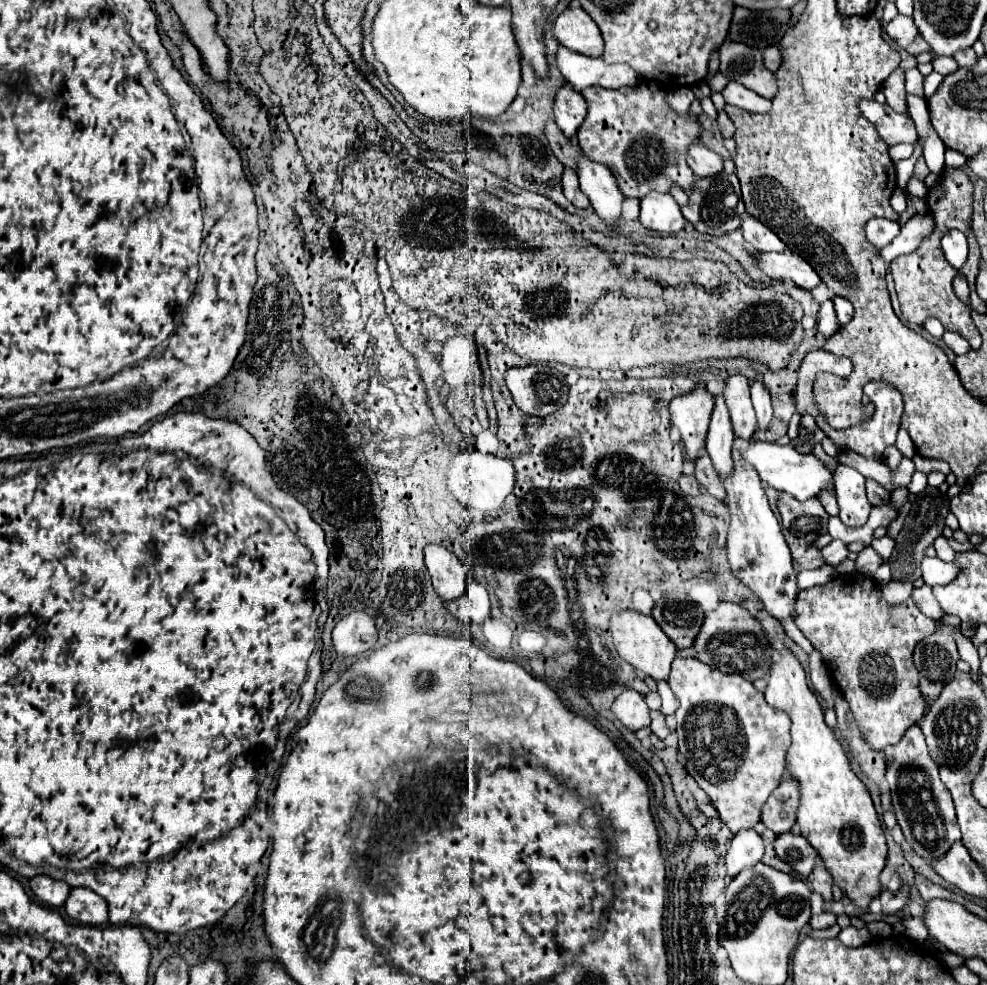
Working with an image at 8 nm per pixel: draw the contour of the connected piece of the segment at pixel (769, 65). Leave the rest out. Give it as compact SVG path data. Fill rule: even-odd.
M771 46L771 48L765 48L763 52L763 62L765 62L765 68L771 70L771 72L777 72L779 64L781 64L781 52L777 46Z

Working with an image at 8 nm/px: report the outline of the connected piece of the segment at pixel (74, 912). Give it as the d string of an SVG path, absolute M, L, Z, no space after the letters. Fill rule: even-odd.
M73 888L65 902L65 912L77 924L85 926L107 924L107 902L89 888Z

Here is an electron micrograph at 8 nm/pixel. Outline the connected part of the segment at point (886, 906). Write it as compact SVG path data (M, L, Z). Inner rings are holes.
M901 888L897 894L883 890L879 894L879 900L881 900L881 912L887 916L893 916L895 912L899 912L909 902L909 894L907 894L907 888Z

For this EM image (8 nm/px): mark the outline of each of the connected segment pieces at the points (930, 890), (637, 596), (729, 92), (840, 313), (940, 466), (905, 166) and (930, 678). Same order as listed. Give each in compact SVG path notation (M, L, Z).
M915 874L915 886L917 886L917 890L919 890L923 900L933 900L933 898L949 898L949 900L953 900L951 892L939 888L937 884L933 884L927 878L923 878L921 874Z
M637 588L633 592L633 610L643 612L643 614L651 614L651 608L653 608L653 600L651 600L649 592L645 588Z
M729 82L725 86L723 98L727 104L737 106L737 108L747 110L747 112L767 112L771 108L771 100L747 90L745 86L741 86L737 82Z
M837 296L837 298L833 298L833 304L835 304L835 312L837 312L837 318L839 318L839 324L841 324L841 326L847 324L847 322L851 320L851 316L853 316L853 306L851 306L851 302Z
M915 454L913 456L913 462L915 462L915 468L921 470L921 472L925 472L925 474L929 474L931 470L939 470L943 474L949 474L947 462L943 462L943 460L929 460L929 458L923 458L923 456Z
M917 144L915 146L915 152L913 152L913 156L909 158L909 160L901 160L901 162L897 162L895 164L895 172L897 172L897 186L899 188L905 188L907 186L907 182L909 182L909 178L913 176L913 166L915 166L915 162L917 162L917 158L921 156L921 144Z
M943 626L937 636L927 636L921 640L921 648L915 648L913 662L919 672L919 690L925 696L927 708L939 698L939 692L947 686L947 680L955 676L957 660L959 654L951 638L951 626Z

